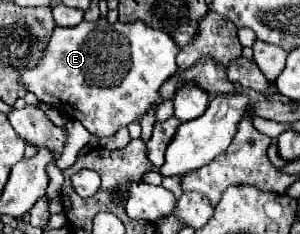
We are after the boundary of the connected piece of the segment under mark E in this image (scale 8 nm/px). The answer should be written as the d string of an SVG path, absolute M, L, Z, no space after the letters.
M97 19L95 23L81 21L75 27L55 27L49 43L45 45L45 53L39 63L31 69L21 71L21 85L35 93L41 103L55 107L65 117L81 121L81 125L97 137L111 137L119 127L129 125L133 121L141 121L143 115L157 103L161 103L159 87L177 71L175 55L177 43L169 33L153 29L143 21L133 23L109 23L107 19Z

